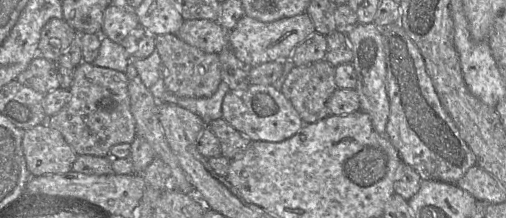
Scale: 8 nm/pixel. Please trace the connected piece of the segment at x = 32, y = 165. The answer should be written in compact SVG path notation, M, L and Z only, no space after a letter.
M47 122L24 131L23 151L32 177L72 171L79 155Z

